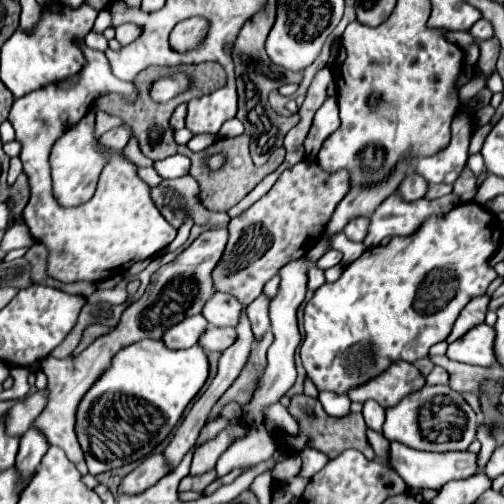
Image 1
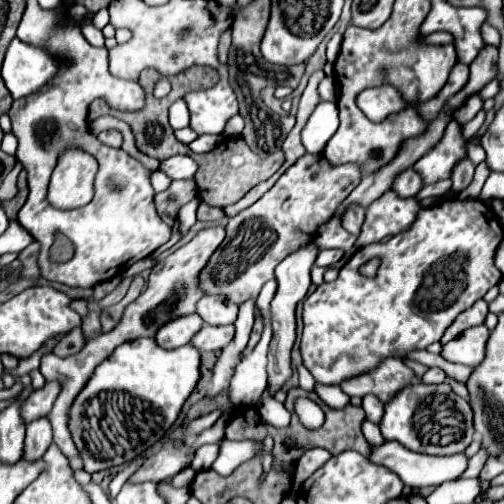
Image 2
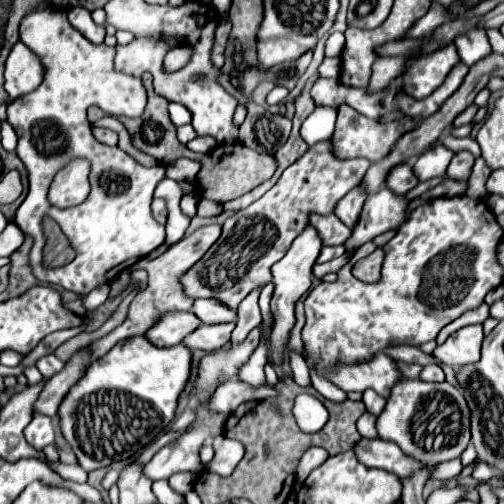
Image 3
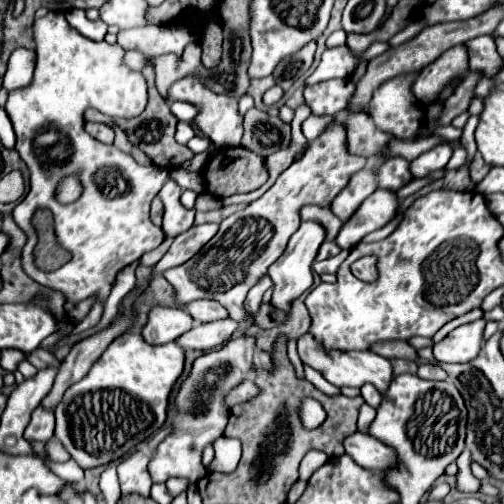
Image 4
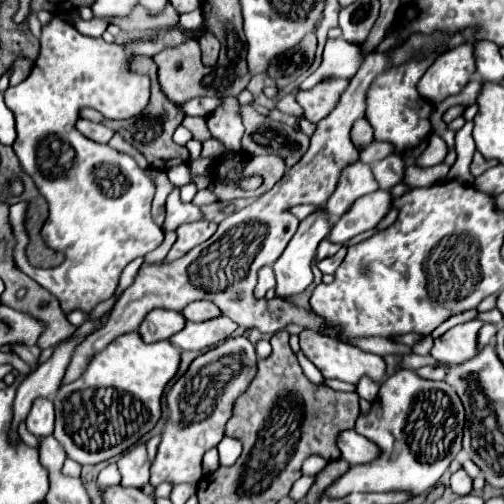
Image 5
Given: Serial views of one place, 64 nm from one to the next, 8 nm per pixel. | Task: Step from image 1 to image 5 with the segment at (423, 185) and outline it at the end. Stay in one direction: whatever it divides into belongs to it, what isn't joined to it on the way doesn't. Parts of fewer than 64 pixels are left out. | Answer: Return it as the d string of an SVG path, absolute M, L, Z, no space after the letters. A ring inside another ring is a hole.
M392 154L392 156L384 158L382 162L378 162L378 164L372 168L372 172L374 172L380 188L390 190L390 188L394 188L396 184L404 182L406 162L404 162L404 158L400 158L398 154L396 154L396 156Z

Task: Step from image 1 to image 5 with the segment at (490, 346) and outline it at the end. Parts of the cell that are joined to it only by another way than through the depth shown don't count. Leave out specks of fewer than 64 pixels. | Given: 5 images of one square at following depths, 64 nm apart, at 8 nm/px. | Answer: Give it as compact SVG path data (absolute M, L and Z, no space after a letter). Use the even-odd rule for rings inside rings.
M476 318L466 324L450 328L442 338L434 340L432 356L438 362L448 362L448 364L460 364L464 360L470 360L478 352L480 326L484 326L484 322Z

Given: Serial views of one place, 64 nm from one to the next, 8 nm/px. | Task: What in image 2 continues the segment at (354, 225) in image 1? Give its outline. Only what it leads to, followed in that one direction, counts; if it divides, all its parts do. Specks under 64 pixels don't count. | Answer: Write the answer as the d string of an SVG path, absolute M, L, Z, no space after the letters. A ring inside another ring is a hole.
M350 208L350 210L342 216L342 226L344 226L350 234L358 236L360 230L362 230L362 224L364 224L364 216L366 216L366 210L364 210L364 208Z

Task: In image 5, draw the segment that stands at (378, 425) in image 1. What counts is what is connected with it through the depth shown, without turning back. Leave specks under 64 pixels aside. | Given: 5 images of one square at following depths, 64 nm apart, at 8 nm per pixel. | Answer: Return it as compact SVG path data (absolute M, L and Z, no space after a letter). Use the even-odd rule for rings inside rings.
M364 378L364 380L360 380L360 384L356 384L356 392L360 394L360 398L364 398L364 400L368 400L368 402L374 402L376 398L378 398L378 384L376 382L372 382L372 380L368 380L368 378Z

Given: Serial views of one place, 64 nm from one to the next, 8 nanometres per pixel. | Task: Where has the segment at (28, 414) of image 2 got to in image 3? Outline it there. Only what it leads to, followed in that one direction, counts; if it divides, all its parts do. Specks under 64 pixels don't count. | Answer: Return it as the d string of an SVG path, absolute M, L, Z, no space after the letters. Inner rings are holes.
M84 348L84 350L76 352L76 354L68 360L66 368L64 368L60 374L52 376L52 378L44 384L38 400L34 402L34 412L40 412L40 414L46 414L46 416L52 416L52 418L54 418L56 412L58 412L58 406L60 406L62 398L68 394L68 390L70 390L70 388L78 382L78 378L82 376L82 370L84 370L86 362L88 362L88 354L86 354L86 348Z

